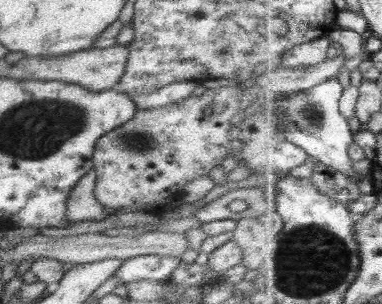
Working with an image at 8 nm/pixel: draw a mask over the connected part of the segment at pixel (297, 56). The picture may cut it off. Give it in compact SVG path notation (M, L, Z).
M330 36L312 40L304 45L296 46L284 54L284 62L281 67L305 68L329 60L329 46L334 41Z

